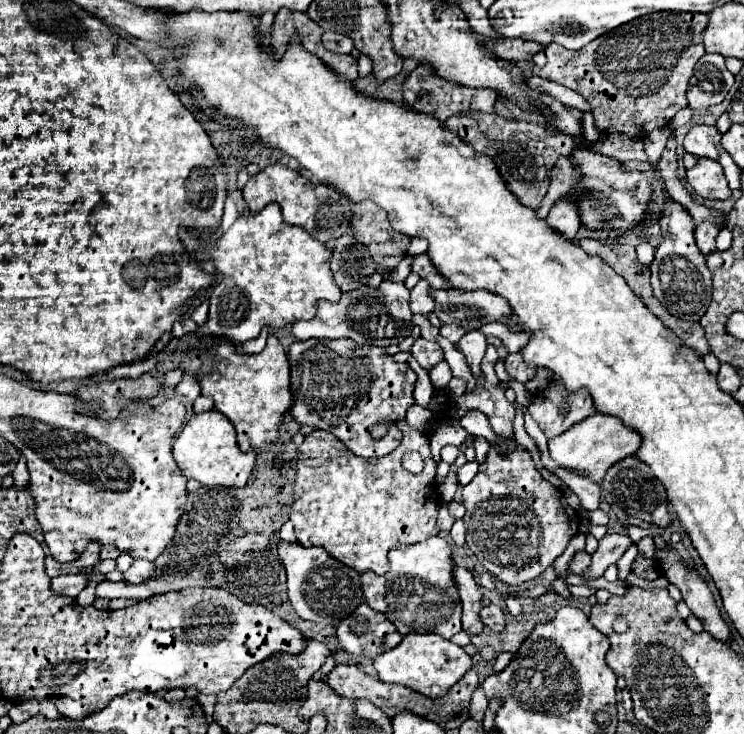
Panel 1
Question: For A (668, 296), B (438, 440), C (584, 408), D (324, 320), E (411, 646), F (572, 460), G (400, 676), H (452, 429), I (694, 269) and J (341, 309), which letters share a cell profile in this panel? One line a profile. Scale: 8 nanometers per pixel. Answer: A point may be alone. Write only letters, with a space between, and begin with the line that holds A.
A I
B H
C
D J
E G
F

